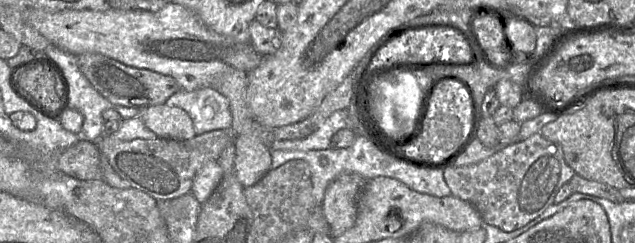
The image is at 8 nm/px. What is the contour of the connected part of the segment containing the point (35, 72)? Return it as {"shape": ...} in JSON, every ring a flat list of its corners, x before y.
{"shape":[[43,64,20,67,16,81,22,93,52,113,60,112,65,104,65,85,61,75]]}

